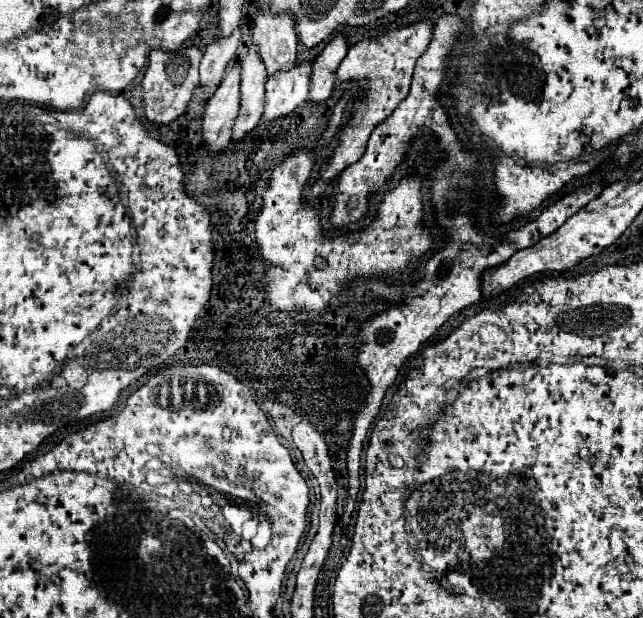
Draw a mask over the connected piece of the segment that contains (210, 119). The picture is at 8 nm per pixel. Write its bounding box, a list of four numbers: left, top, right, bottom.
[202,62,242,152]

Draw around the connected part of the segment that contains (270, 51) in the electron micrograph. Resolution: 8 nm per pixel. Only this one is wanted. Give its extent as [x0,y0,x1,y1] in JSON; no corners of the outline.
[252,6,298,76]

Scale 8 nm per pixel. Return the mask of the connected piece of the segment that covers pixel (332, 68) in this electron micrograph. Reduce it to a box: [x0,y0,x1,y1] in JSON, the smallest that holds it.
[308,34,348,102]

